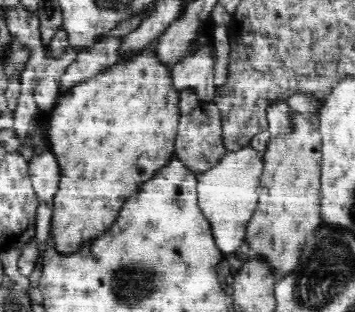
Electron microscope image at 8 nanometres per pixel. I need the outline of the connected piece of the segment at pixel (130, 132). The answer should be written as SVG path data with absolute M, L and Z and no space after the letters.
M161 38L152 39L147 45L135 47L134 50L127 51L122 55L114 65L108 65L106 69L99 71L95 77L87 78L77 85L71 86L68 91L64 91L63 95L57 101L55 107L49 111L49 137L52 153L61 165L62 177L61 188L58 190L57 196L52 203L53 209L53 232L57 241L57 248L60 251L74 251L78 247L78 243L88 241L88 239L98 237L104 233L106 229L110 229L110 225L114 223L120 208L123 206L126 197L136 195L141 185L152 179L159 169L165 168L169 161L175 156L176 139L179 125L181 124L180 90L174 84L174 63L165 61L161 57Z

